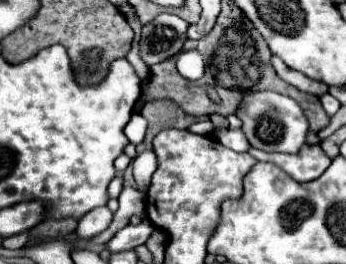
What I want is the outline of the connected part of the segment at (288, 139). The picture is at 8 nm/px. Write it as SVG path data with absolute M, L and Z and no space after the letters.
M252 91L246 93L242 103L236 109L236 117L242 121L242 131L252 147L262 151L280 151L280 153L298 153L306 143L308 119L302 107L292 99L276 91Z

